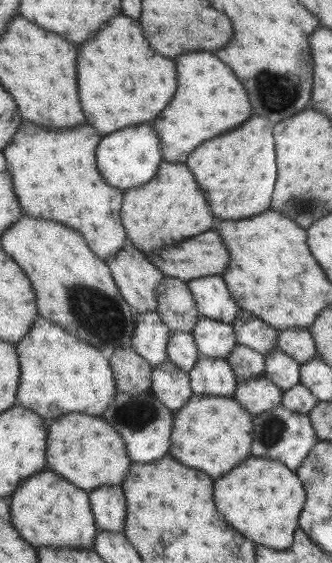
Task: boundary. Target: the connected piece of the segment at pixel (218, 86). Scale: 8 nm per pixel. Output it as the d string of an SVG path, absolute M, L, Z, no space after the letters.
M191 52L191 54L179 56L177 72L181 72L181 88L177 88L177 96L173 96L173 104L169 104L169 108L165 108L165 112L161 112L161 116L157 116L157 120L153 120L153 124L155 124L153 128L157 128L157 132L161 132L161 148L165 148L165 160L185 162L187 156L201 142L237 128L241 122L245 122L253 114L253 110L251 110L247 92L241 86L241 82L235 78L233 70L227 64L223 64L217 56L213 56L211 52Z

